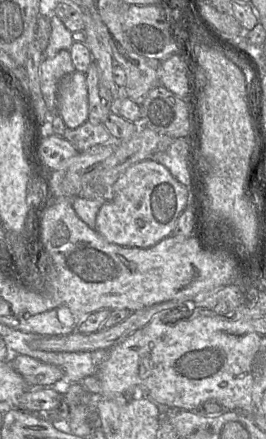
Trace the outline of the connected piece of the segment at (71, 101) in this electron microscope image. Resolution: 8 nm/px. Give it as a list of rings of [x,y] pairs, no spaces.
[[[74,71],[60,83],[57,114],[67,128],[75,129],[88,120],[86,73]]]

